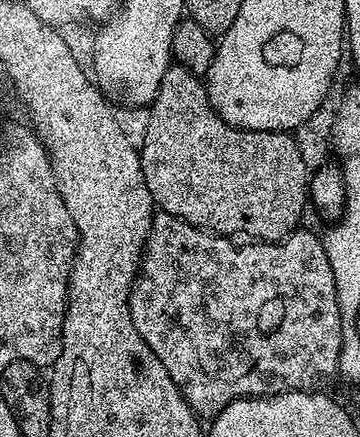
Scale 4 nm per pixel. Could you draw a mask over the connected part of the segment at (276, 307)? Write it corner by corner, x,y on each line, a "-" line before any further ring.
156,210
151,216
151,229
147,232
147,244
143,246
143,258
139,264
139,273
135,277
135,284
131,286
129,297
129,313
133,317
133,325
137,333
153,349
157,361
165,365
169,377
179,387
200,420
210,421
221,414
234,399
260,399
263,395
280,395
283,391
309,391
318,388
331,374
339,370
338,358
342,353
343,314
337,301
337,281
333,277
333,265
329,265
329,257
323,248
323,240
313,230
309,235
297,235
291,232
286,239
277,243
262,241
243,241
238,247
236,240
224,237
219,233
195,227
178,219
168,211

